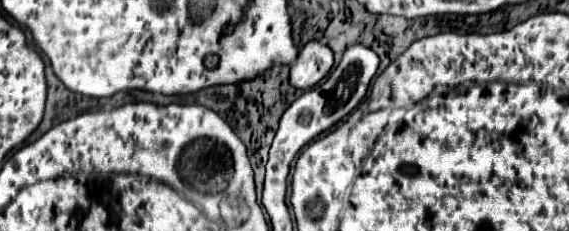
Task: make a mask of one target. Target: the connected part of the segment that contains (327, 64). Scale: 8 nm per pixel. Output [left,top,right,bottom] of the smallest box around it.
[289,40,333,90]

